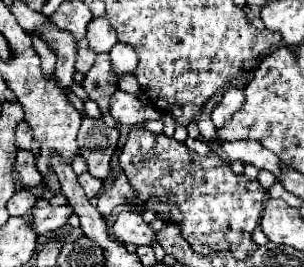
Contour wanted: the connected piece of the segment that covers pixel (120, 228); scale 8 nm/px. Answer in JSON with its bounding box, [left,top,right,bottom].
[111,211,153,245]

